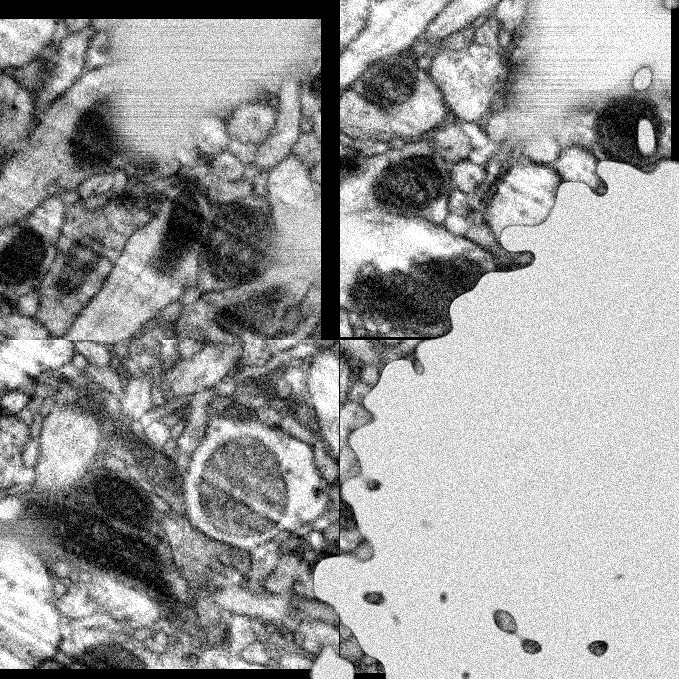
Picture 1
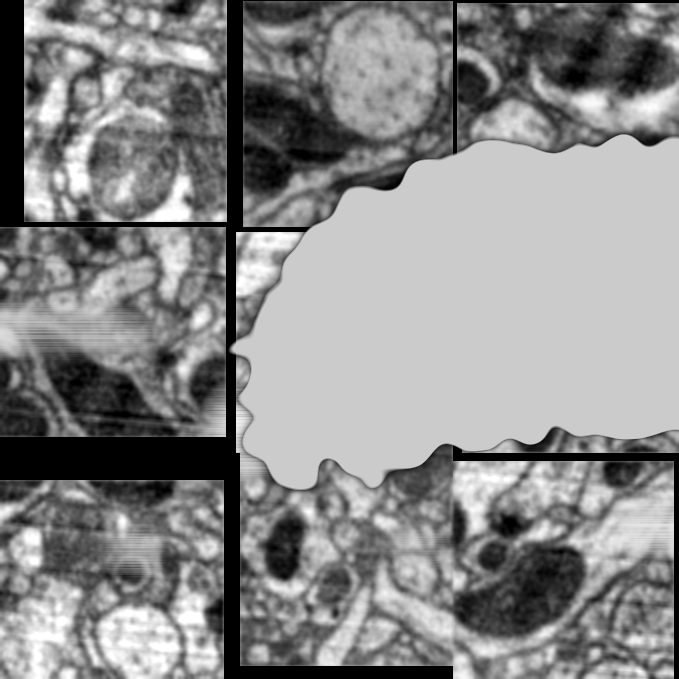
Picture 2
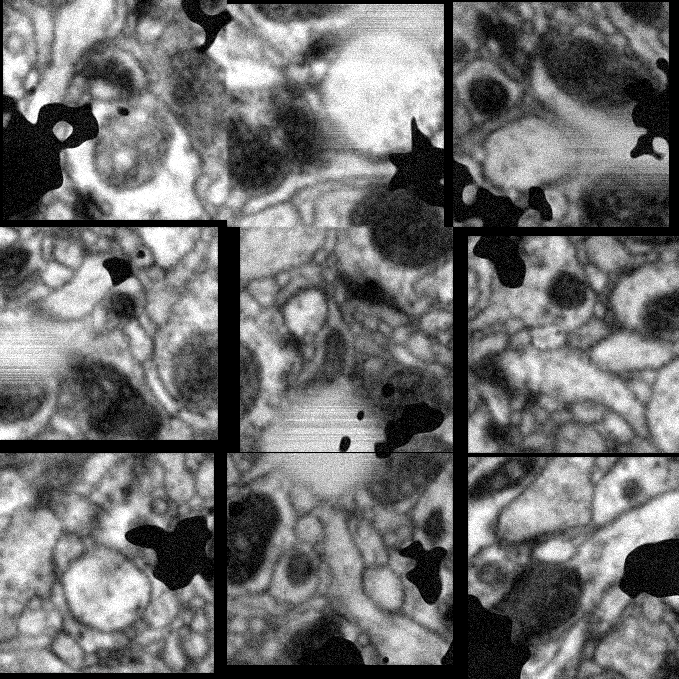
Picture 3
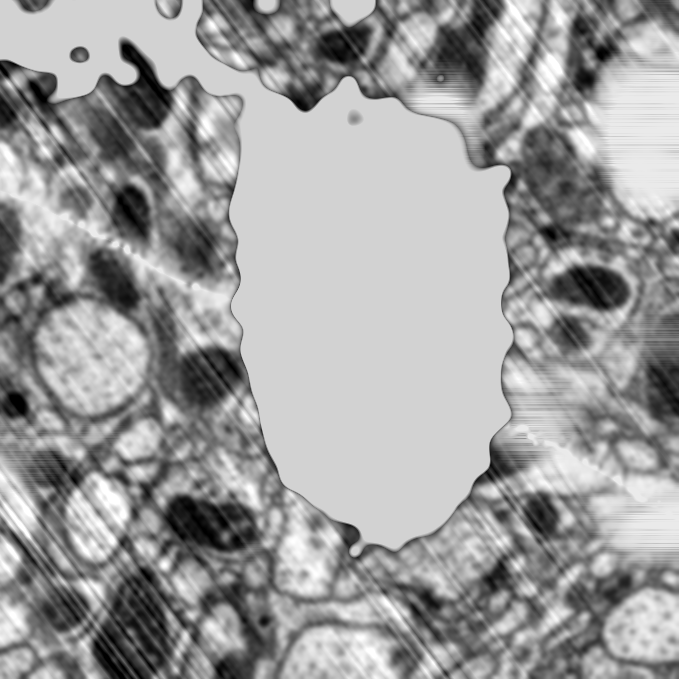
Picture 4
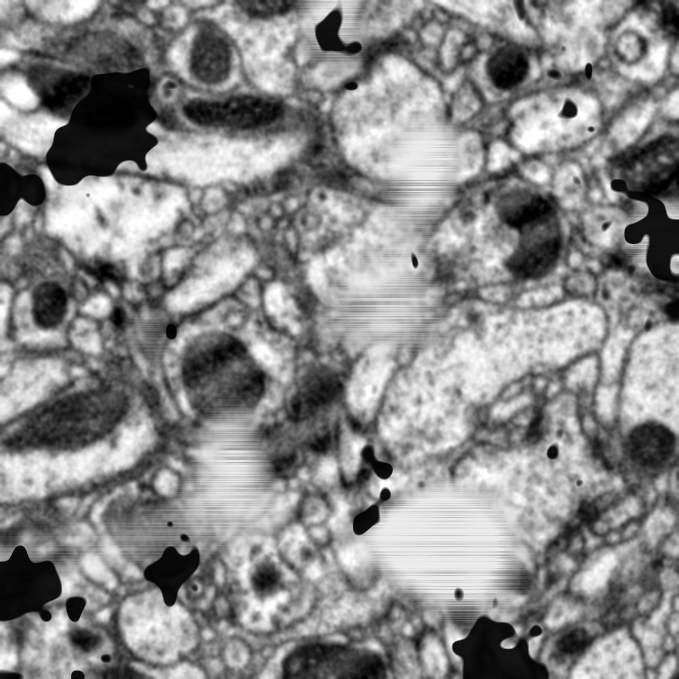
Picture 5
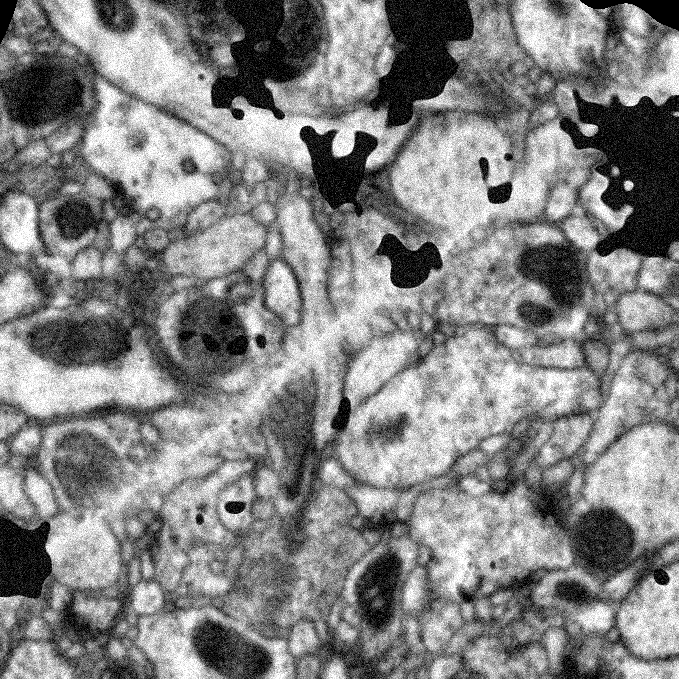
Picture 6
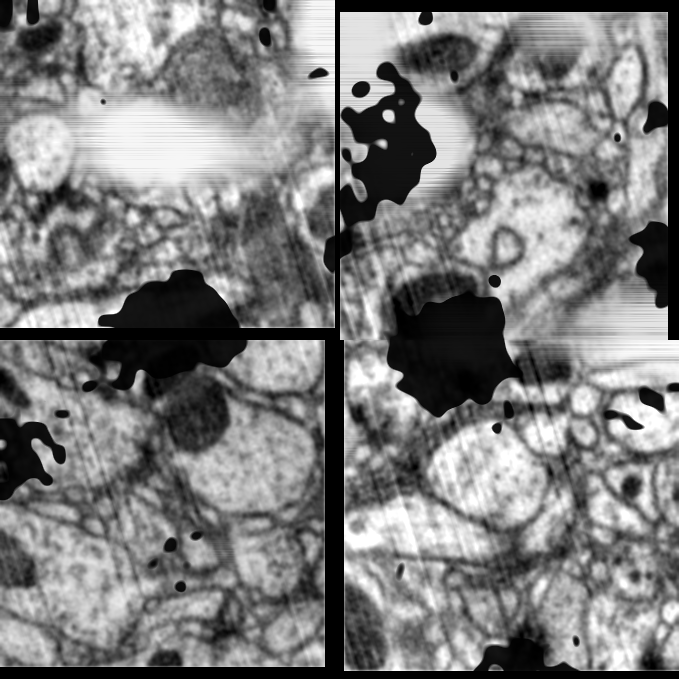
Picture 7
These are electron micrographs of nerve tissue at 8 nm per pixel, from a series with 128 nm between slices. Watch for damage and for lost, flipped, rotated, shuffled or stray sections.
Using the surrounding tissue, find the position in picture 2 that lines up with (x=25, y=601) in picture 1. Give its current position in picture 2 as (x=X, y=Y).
(x=349, y=68)

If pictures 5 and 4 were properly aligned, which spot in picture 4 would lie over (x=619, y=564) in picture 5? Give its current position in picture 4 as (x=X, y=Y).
(x=530, y=629)

